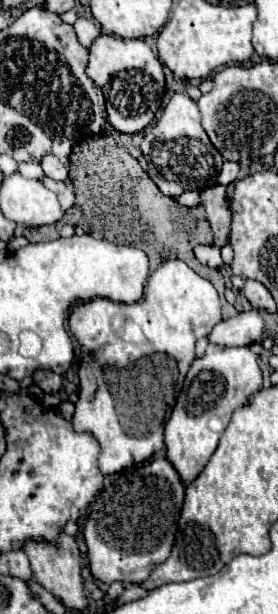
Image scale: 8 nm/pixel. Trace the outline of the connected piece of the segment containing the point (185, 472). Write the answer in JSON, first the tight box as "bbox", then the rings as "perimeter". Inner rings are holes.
{"bbox":[165,344,261,484],"perimeter":[[[209,344],[205,356],[195,358],[189,368],[183,390],[177,396],[177,404],[173,414],[165,426],[165,446],[167,458],[175,464],[181,480],[189,484],[209,462],[211,454],[217,450],[217,444],[231,422],[231,414],[245,406],[249,396],[261,388],[261,370],[257,364],[257,356],[245,348],[229,348]],[[219,418],[221,426],[211,426],[211,420]]]}

